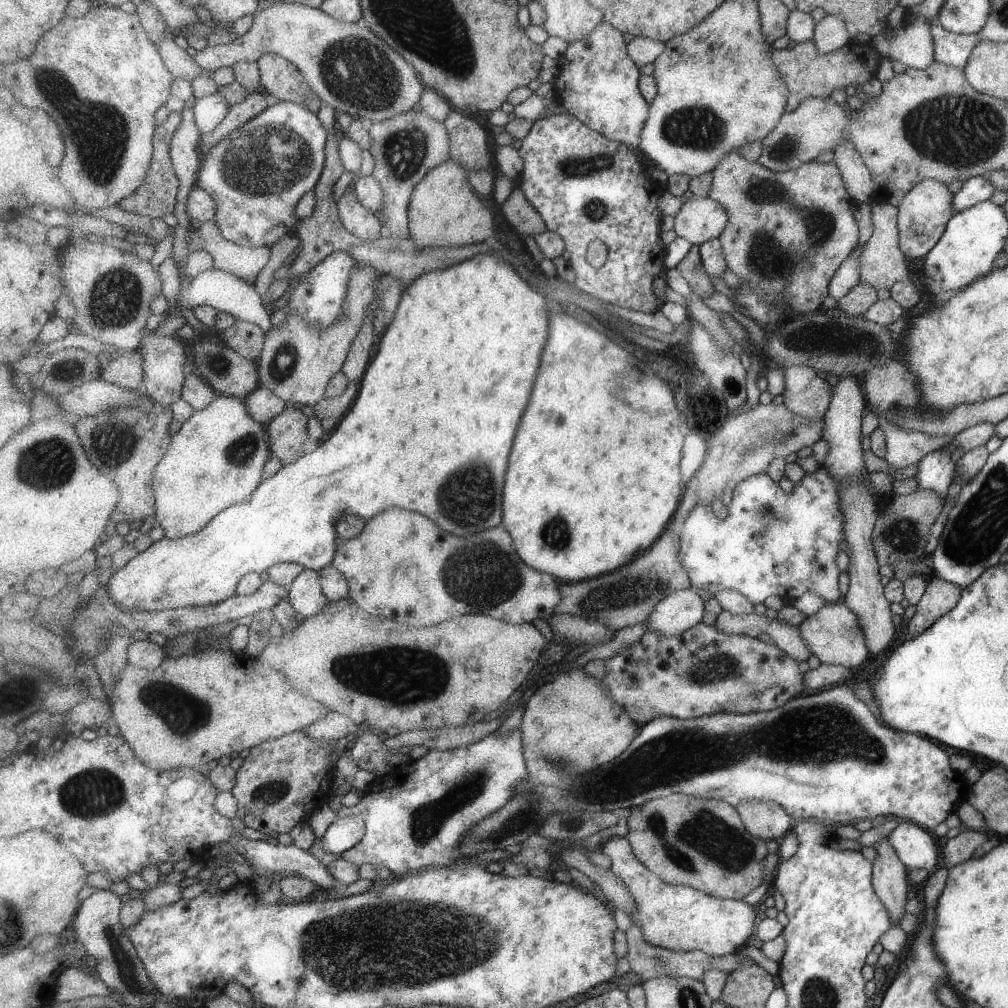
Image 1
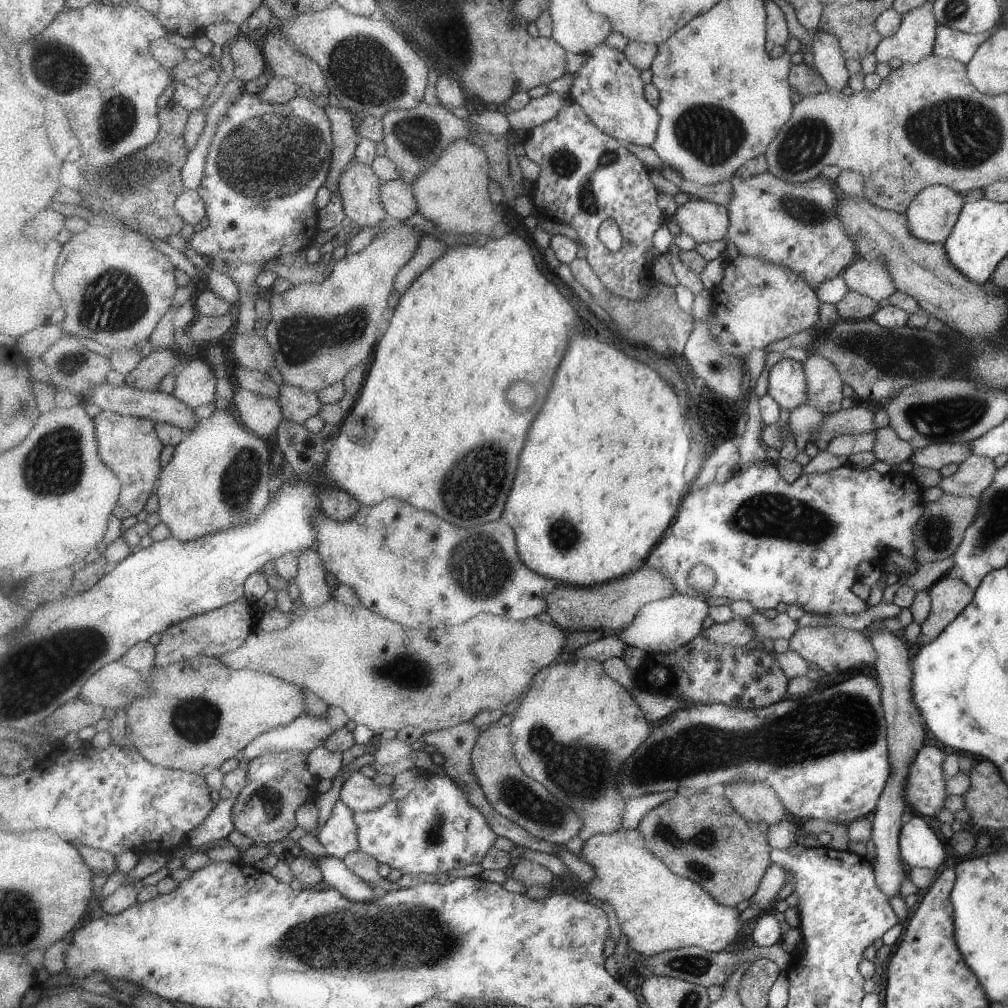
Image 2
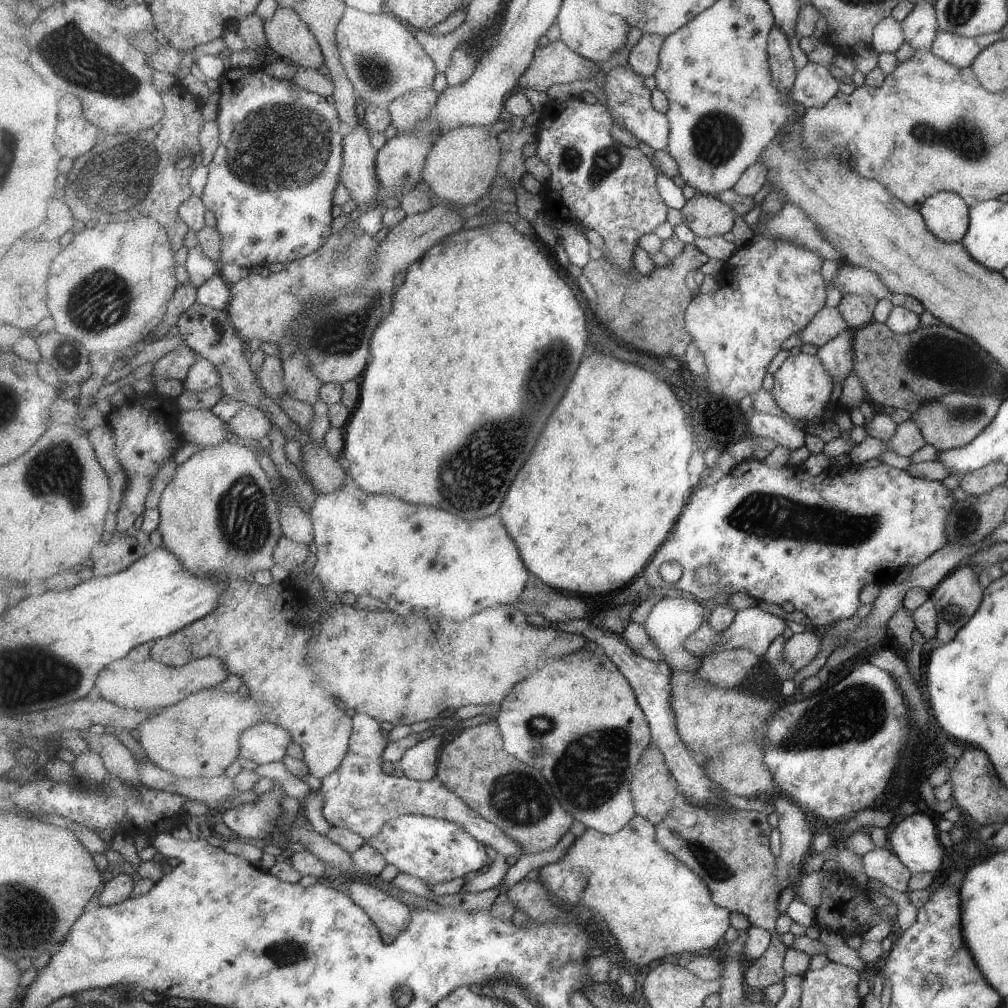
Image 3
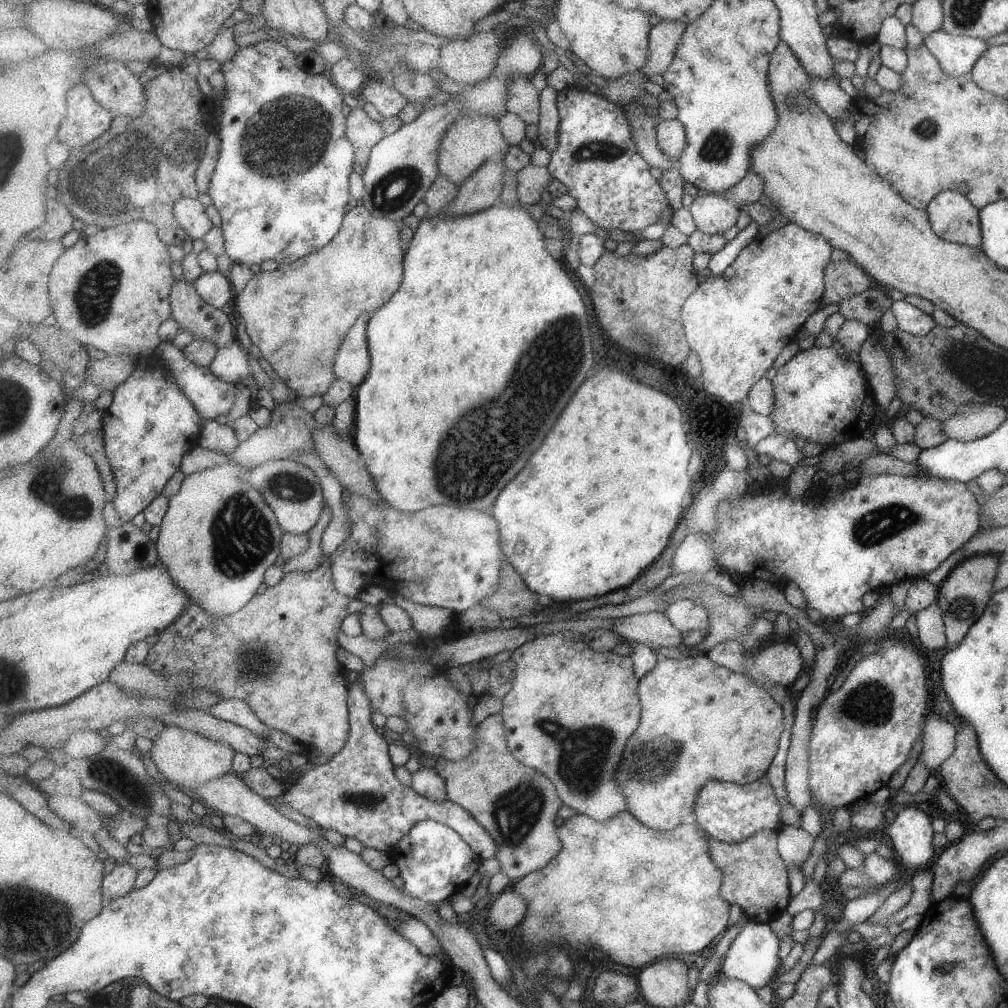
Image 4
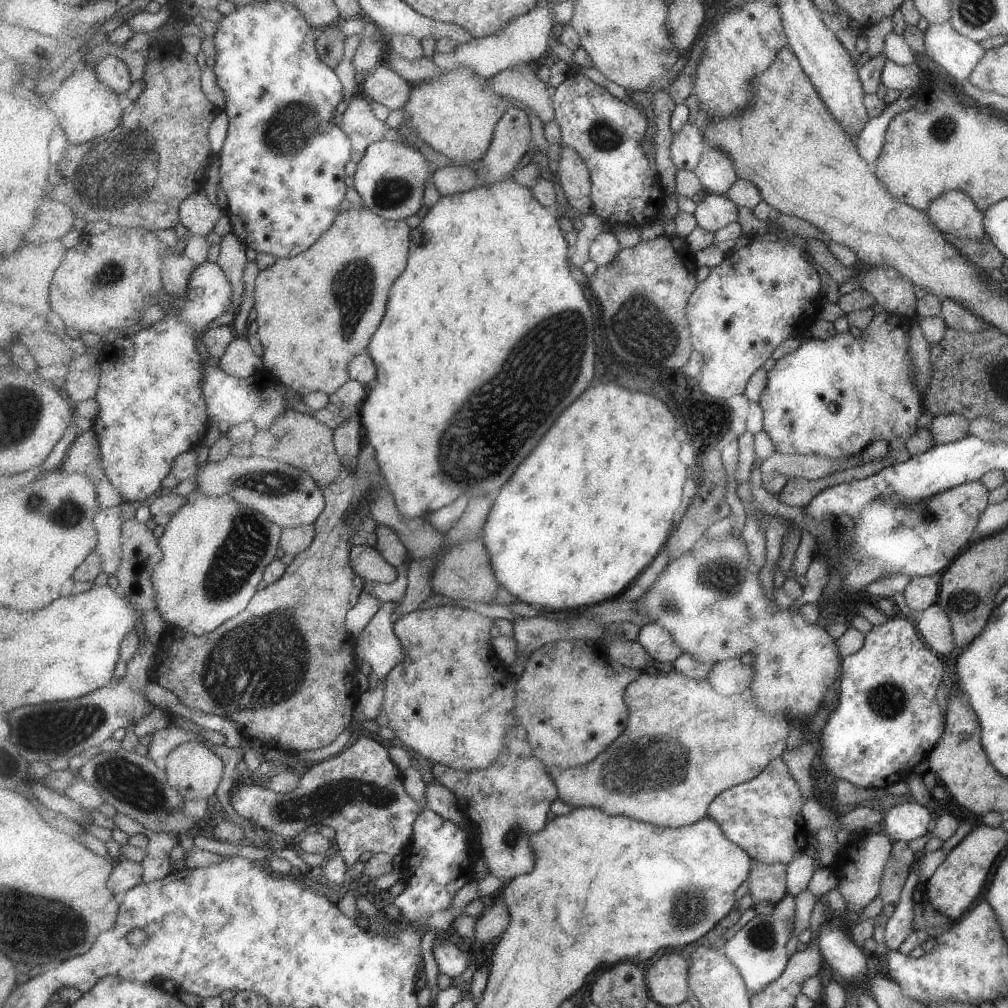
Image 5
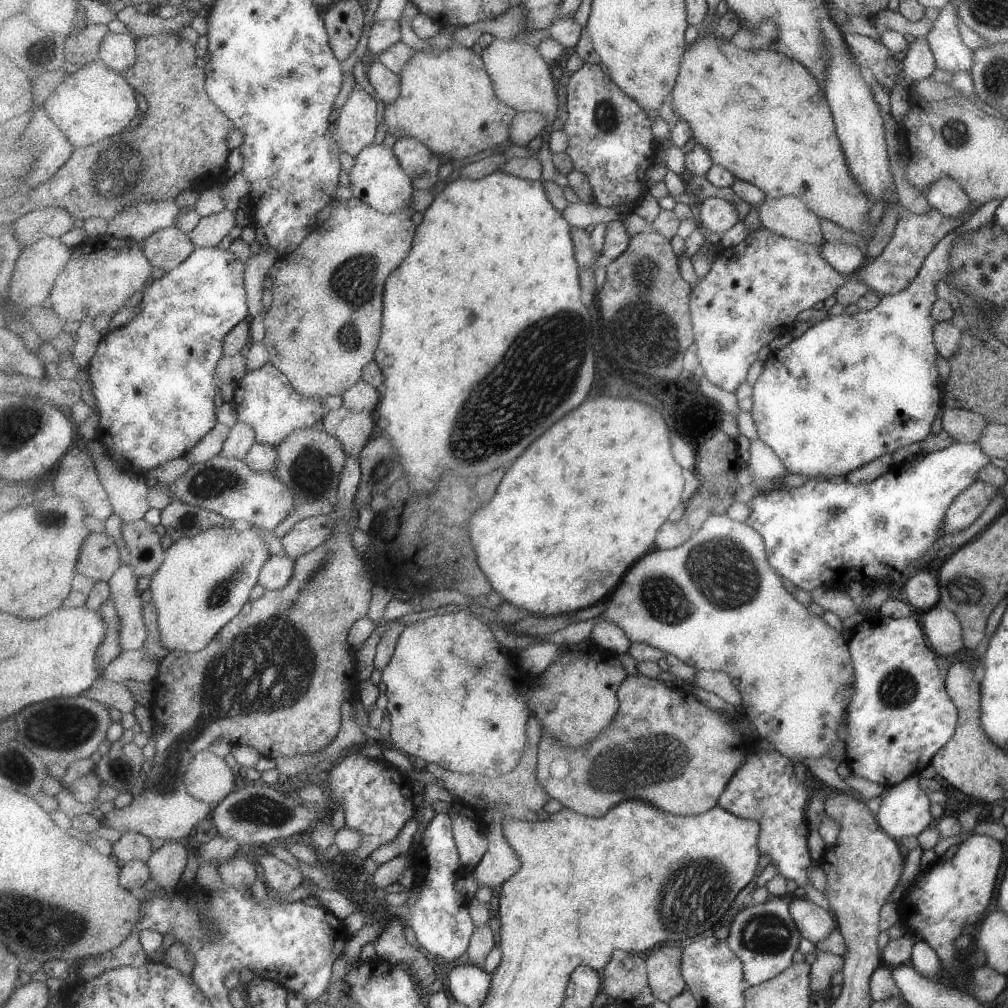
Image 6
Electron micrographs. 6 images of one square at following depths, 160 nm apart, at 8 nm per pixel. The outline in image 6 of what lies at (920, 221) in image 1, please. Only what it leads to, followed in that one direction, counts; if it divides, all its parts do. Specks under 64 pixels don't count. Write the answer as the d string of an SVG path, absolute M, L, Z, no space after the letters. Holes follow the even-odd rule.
M947 175L927 183L924 186L924 197L928 205L944 217L962 217L971 204L967 192L953 177Z

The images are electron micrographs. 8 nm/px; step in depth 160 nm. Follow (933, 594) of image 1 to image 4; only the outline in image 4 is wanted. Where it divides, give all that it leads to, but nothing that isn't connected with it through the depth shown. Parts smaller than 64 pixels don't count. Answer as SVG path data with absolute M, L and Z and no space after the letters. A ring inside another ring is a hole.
M993 553L973 555L959 560L948 575L937 585L937 606L941 609L944 633L946 634L943 652L958 646L969 632L971 626L982 616L986 604L993 594L996 569L999 567Z

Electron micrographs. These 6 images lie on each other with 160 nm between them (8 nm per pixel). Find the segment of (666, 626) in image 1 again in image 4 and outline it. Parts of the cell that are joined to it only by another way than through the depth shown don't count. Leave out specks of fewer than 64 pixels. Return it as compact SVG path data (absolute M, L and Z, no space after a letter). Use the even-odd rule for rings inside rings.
M675 600L666 612L671 622L681 632L693 633L709 627L710 612L697 600Z

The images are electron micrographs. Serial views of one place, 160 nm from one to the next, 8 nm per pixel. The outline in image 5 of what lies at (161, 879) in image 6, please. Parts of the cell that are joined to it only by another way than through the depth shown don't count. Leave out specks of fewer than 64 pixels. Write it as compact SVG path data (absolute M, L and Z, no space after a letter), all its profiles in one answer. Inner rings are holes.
M149 832L148 836L146 857L141 862L145 883L164 879L173 872L170 851L178 844L178 838L174 834Z

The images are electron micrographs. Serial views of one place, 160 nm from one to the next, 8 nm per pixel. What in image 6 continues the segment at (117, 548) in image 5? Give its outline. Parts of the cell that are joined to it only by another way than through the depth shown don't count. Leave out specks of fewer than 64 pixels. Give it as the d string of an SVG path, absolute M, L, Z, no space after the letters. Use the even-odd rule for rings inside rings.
M123 565L109 580L109 597L119 614L119 645L125 651L143 649L148 639L148 630L141 606L141 593L133 567Z

